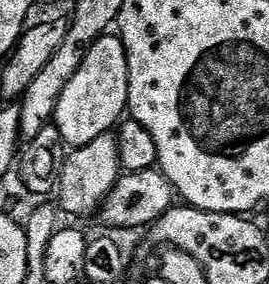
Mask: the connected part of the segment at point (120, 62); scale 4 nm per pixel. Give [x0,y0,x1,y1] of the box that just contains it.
[53,35,129,146]

